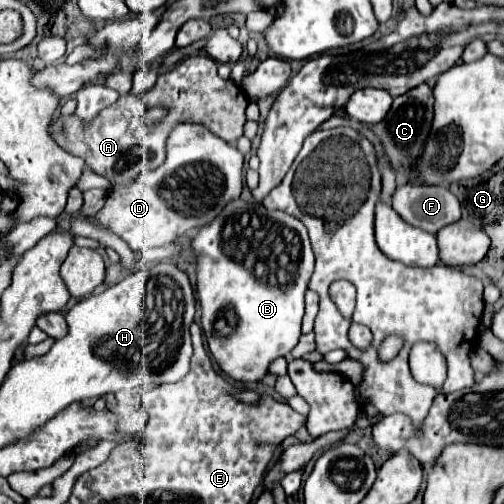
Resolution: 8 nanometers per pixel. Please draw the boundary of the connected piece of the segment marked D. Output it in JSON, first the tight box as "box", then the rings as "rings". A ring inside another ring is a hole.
{"box":[96,124,244,252],"rings":[[[178,124],[166,144],[166,162],[154,172],[142,172],[134,182],[110,190],[96,220],[118,234],[134,252],[166,246],[192,228],[214,220],[242,192],[244,156],[234,144],[222,142],[198,124]]]}

